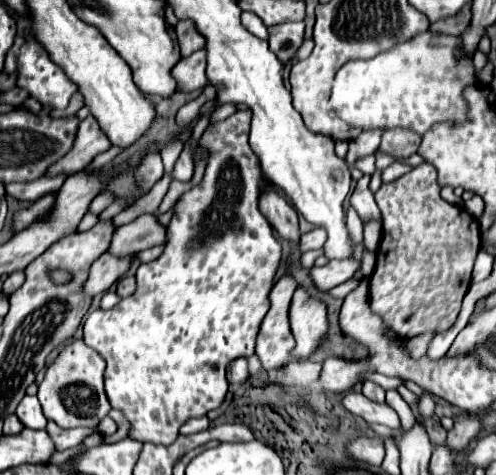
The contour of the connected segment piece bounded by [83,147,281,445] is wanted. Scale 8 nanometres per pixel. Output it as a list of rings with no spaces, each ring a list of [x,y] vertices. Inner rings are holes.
[[[225,147],[223,151],[211,153],[207,159],[207,169],[203,175],[203,181],[195,187],[191,187],[189,191],[185,191],[175,207],[173,207],[173,217],[171,223],[167,225],[167,241],[165,241],[165,249],[163,253],[147,263],[147,265],[139,265],[137,269],[137,289],[133,295],[123,297],[113,309],[91,309],[87,313],[87,319],[83,323],[83,337],[85,343],[91,349],[97,349],[105,361],[107,361],[107,369],[105,369],[105,393],[107,399],[111,403],[113,409],[121,411],[127,421],[129,421],[129,437],[141,443],[153,443],[153,445],[169,445],[177,435],[179,435],[179,427],[183,425],[183,421],[191,419],[191,417],[201,417],[207,415],[207,411],[217,409],[223,405],[227,389],[229,389],[229,381],[227,381],[227,365],[237,359],[237,357],[249,358],[255,353],[255,339],[257,339],[257,331],[261,327],[261,319],[267,313],[267,303],[269,303],[269,291],[273,287],[273,279],[275,273],[279,269],[279,261],[281,261],[281,243],[273,237],[273,227],[271,223],[265,219],[265,215],[259,211],[259,185],[263,179],[263,171],[261,171],[261,163],[259,159],[251,159],[247,157],[241,149],[235,147]]]

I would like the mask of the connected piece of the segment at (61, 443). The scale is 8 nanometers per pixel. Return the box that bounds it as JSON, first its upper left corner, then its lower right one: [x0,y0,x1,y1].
[47,421,95,451]

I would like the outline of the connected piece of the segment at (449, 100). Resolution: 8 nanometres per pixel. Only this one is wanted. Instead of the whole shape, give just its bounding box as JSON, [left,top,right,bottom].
[331,29,475,137]

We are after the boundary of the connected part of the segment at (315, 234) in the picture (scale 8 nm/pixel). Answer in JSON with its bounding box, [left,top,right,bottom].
[299,229,325,251]

